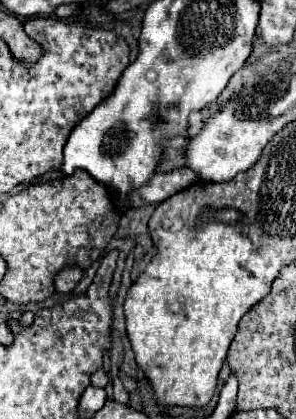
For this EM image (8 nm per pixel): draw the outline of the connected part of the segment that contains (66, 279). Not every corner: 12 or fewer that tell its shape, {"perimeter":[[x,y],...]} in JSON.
{"perimeter":[[65,265],[55,275],[55,291],[71,293],[83,277],[83,269]]}

